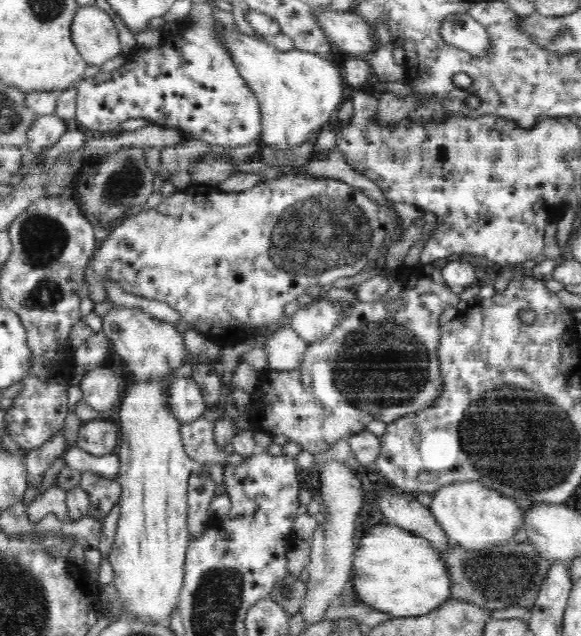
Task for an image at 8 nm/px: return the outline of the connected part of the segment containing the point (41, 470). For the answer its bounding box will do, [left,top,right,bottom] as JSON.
[24,436,65,487]

